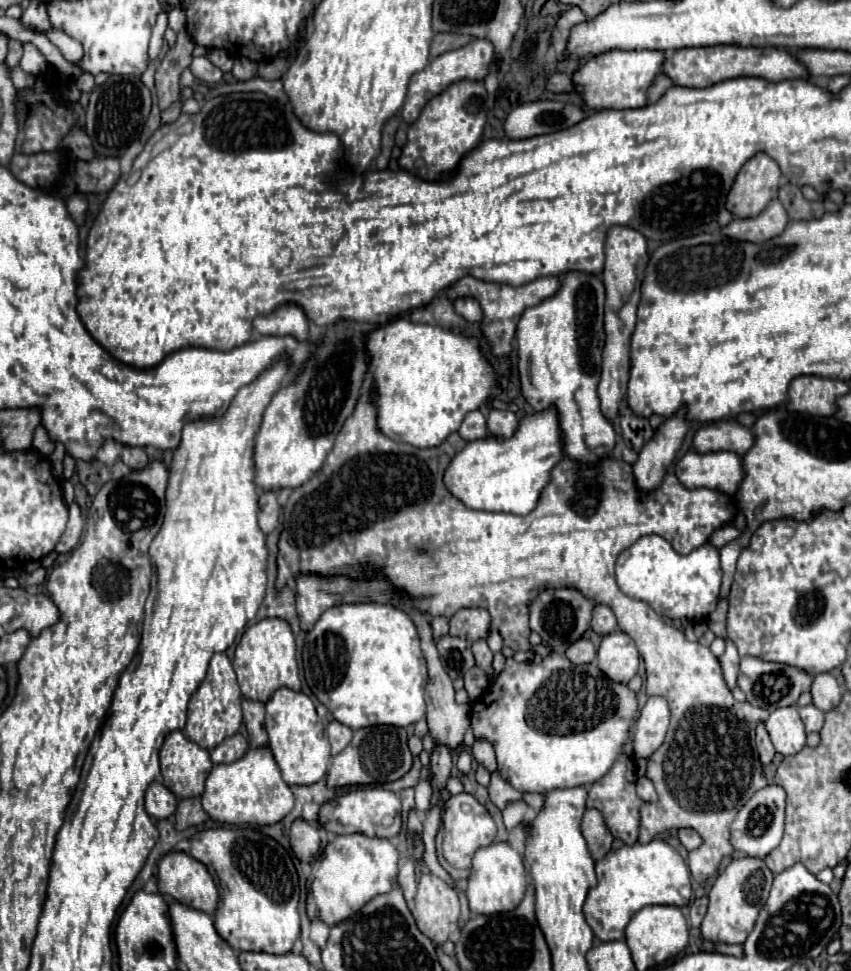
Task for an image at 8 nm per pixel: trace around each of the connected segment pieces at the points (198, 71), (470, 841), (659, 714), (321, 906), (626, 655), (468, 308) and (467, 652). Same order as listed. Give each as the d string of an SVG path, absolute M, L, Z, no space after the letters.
M206 56L194 58L192 64L190 64L190 70L204 84L216 84L218 80L222 80L222 70L216 68Z
M466 792L456 794L456 796L450 796L450 798L444 802L441 819L436 838L442 838L442 856L445 861L443 865L454 880L468 878L472 854L474 854L478 848L492 844L492 840L494 840L494 836L496 836L494 820L490 818L488 810L486 810L472 794L466 794Z
M660 696L648 698L634 730L636 758L650 758L652 752L660 748L660 744L664 742L664 734L668 730L668 722L670 722L670 712L666 700Z
M348 834L336 836L322 852L316 868L314 868L314 882L312 882L312 898L318 908L318 918L328 926L336 926L350 916L354 916L364 904L368 904L374 896L390 892L398 874L398 850L390 840L384 838L368 838L364 834Z
M614 630L602 638L598 648L598 666L614 682L628 682L636 676L640 664L640 654L634 640L622 632Z
M458 298L458 300L454 300L454 310L462 318L466 318L468 322L480 322L482 316L484 316L480 304L476 300L472 300L472 298Z
M444 636L438 640L436 646L440 652L442 664L452 680L464 676L474 666L474 654L466 640L460 640L454 636Z

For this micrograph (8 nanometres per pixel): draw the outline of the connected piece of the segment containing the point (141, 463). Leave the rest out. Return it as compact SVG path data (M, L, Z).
M124 446L120 458L130 470L144 470L148 466L148 456L146 456L146 452L142 448L128 448L128 446Z

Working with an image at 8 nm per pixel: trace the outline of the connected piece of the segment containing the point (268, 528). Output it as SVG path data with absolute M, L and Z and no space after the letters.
M262 492L258 500L260 512L258 512L258 526L264 534L270 534L278 524L280 504L276 500L276 492Z

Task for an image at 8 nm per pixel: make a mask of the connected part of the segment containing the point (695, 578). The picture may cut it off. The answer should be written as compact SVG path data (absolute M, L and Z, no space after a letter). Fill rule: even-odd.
M646 536L618 556L616 582L626 596L648 602L660 616L676 620L682 620L686 616L698 616L698 620L704 620L718 602L722 582L718 550L710 544L704 544L682 556L676 554L664 538Z

